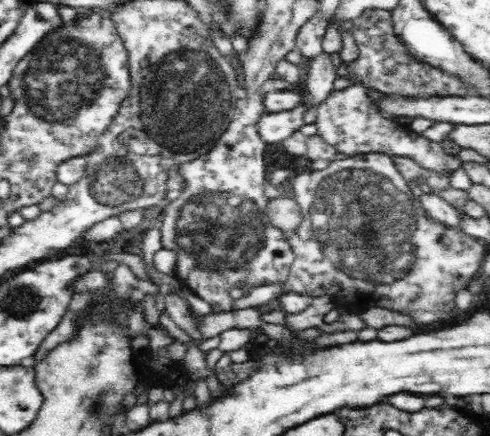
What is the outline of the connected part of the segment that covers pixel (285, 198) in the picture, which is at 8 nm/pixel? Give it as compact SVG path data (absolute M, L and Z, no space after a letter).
M282 195L268 202L267 220L286 233L294 230L303 222L299 203L292 195Z

